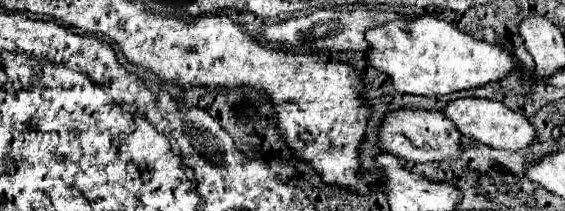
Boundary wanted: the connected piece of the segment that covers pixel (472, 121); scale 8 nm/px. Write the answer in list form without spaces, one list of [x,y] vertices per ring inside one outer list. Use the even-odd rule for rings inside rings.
[[[460,97],[454,101],[448,101],[446,107],[442,109],[444,117],[448,117],[456,129],[464,135],[464,137],[474,137],[476,141],[496,147],[496,149],[510,149],[510,151],[518,151],[522,147],[526,147],[534,137],[534,127],[530,125],[530,121],[516,113],[510,111],[506,105],[502,105],[500,101],[492,101],[492,99],[478,99],[478,97]]]

